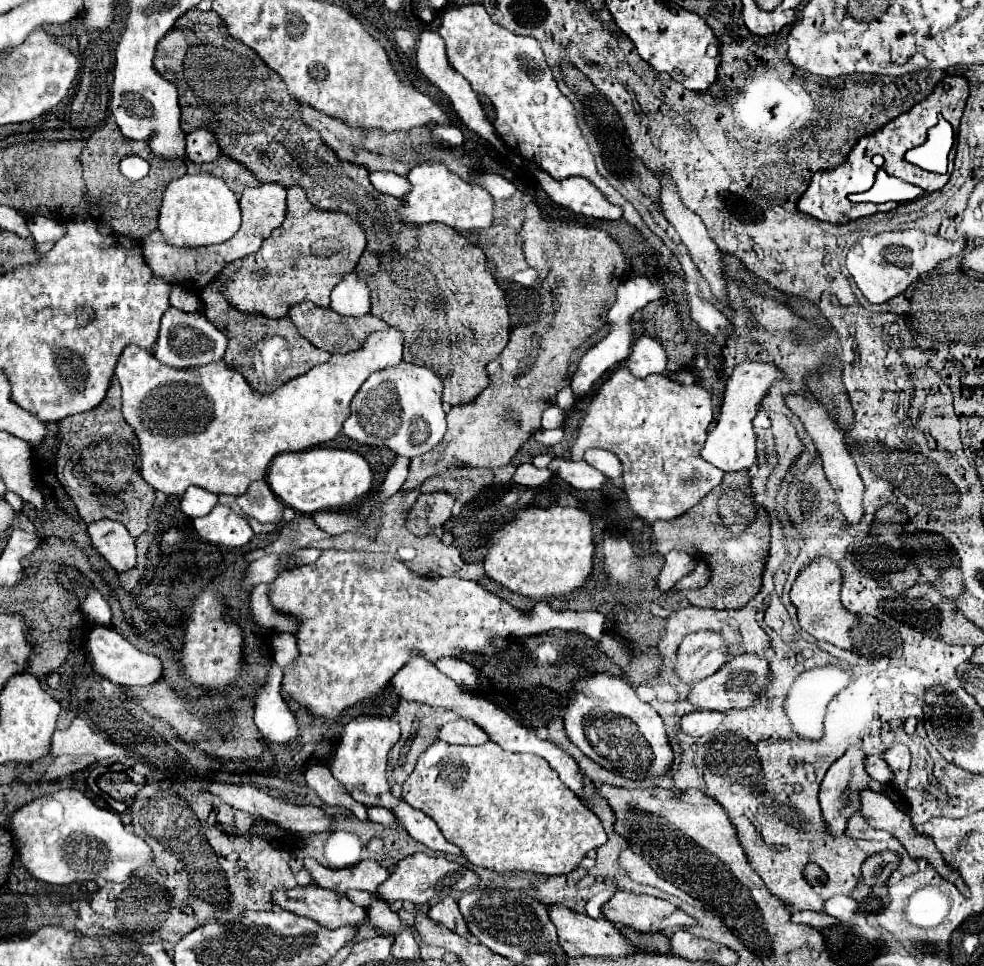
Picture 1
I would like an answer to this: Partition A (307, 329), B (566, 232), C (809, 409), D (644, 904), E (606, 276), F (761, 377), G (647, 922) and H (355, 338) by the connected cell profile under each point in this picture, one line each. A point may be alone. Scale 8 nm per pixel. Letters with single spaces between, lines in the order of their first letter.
A H
B E
C
D G
F

